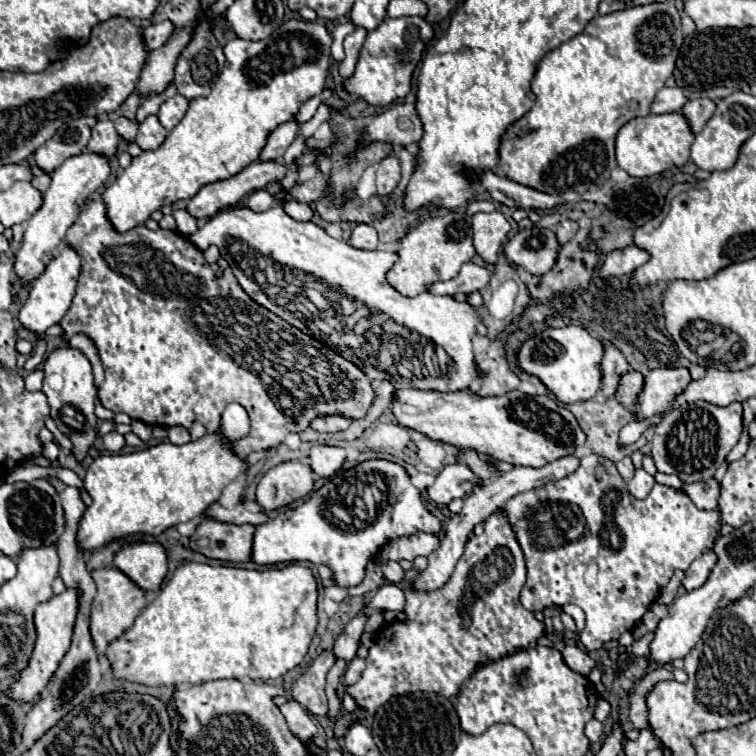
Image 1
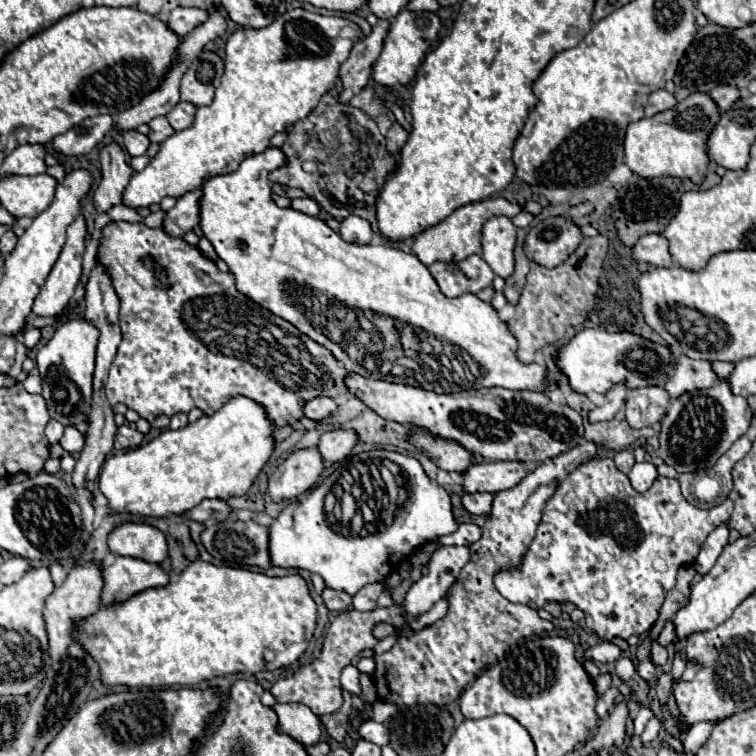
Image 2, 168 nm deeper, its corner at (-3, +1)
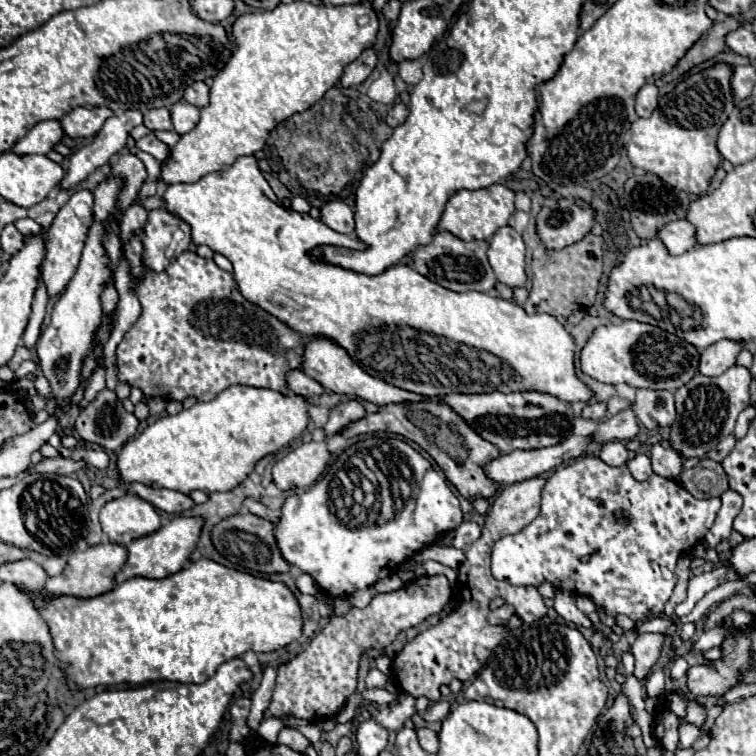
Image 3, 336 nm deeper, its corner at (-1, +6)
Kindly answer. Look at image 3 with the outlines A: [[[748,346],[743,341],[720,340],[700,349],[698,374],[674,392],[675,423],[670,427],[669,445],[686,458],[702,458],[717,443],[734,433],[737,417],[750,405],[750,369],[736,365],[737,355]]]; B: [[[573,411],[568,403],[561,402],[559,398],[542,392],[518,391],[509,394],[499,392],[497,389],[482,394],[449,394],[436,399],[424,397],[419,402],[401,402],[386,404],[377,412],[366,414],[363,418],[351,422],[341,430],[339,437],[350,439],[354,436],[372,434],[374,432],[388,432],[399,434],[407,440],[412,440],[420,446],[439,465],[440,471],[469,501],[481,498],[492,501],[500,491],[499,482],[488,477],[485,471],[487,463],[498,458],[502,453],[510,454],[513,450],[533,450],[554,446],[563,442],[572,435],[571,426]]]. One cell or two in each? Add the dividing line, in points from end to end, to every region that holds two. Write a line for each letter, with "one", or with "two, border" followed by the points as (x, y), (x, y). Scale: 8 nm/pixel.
A: two, border (735, 365), (731, 365), (720, 374), (714, 376), (698, 373)
B: two, border (436, 398), (447, 403), (477, 433), (490, 441), (501, 453)

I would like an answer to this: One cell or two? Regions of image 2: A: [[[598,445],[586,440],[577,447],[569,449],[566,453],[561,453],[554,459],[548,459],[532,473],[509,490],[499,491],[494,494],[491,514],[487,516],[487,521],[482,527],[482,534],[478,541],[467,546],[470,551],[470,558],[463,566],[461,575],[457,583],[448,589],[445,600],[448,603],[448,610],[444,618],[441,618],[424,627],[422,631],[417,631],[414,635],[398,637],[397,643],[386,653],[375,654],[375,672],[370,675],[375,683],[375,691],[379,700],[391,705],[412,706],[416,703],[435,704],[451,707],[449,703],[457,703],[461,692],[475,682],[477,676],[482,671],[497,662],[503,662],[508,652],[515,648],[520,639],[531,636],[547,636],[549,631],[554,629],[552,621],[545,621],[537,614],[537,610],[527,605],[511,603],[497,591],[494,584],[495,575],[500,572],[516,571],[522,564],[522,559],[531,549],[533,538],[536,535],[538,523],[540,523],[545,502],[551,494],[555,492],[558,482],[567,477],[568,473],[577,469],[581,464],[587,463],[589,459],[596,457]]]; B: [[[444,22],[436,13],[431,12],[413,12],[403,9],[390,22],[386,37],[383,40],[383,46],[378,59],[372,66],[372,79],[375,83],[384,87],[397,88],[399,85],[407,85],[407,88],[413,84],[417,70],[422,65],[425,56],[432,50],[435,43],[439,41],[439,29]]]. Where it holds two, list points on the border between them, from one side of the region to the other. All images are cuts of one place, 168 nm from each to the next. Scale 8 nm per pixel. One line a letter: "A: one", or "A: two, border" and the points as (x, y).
A: one
B: one

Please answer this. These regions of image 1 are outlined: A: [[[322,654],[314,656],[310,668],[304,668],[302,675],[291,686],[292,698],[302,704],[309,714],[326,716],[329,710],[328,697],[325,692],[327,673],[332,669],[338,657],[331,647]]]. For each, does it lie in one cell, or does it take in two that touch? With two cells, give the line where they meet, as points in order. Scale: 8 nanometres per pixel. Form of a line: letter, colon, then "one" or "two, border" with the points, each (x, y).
A: one

